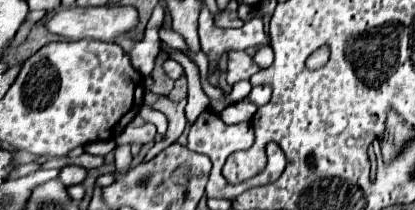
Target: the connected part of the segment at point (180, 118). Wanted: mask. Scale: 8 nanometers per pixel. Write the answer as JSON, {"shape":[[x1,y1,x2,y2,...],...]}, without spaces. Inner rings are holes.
{"shape":[[164,97,164,99,162,99,160,103,156,103,154,107,160,109,160,111,166,115,169,125,168,131,166,131,166,135,164,135,164,139,162,139,160,143,156,143,156,145,146,153,148,159,152,159,152,155,160,153,164,147,172,145,172,143,180,137,180,133,182,133,186,127,186,113,184,113,186,99,182,99,182,101,178,101,178,103,172,103,168,97]]}

